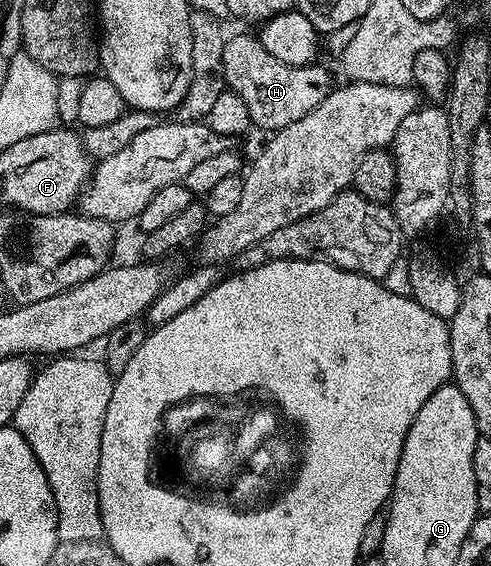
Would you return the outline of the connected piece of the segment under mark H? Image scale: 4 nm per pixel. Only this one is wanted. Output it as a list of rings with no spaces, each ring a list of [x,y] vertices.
[[[254,33],[235,34],[232,38],[230,35],[223,44],[223,80],[226,89],[232,90],[234,94],[241,96],[241,100],[245,100],[245,108],[249,108],[252,127],[260,126],[263,130],[269,130],[268,132],[279,131],[289,124],[297,124],[301,116],[309,116],[309,112],[313,112],[313,108],[317,108],[317,104],[321,104],[321,100],[325,100],[325,96],[331,93],[333,89],[331,74],[325,67],[319,65],[284,64],[271,53],[265,52],[265,48],[261,48]]]

